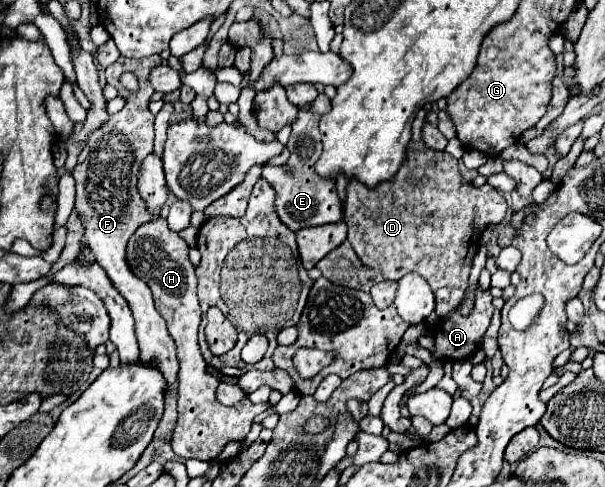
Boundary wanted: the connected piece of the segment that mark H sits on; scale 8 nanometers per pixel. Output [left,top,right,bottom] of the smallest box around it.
[126,218,266,460]

